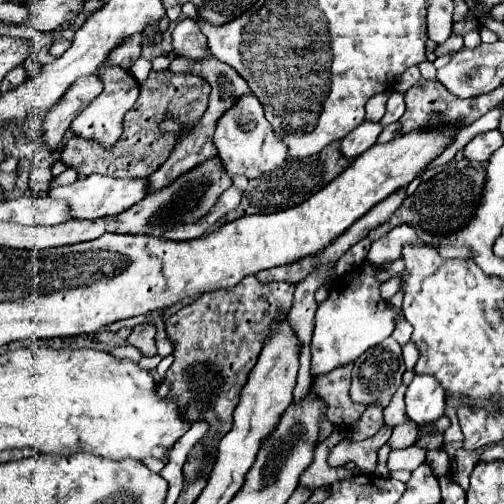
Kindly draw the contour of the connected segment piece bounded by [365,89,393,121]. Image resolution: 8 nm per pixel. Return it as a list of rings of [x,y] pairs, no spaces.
[[[385,91],[385,93],[377,93],[375,97],[371,97],[367,101],[367,119],[365,121],[379,121],[383,115],[385,115],[385,103],[389,99],[393,91]]]

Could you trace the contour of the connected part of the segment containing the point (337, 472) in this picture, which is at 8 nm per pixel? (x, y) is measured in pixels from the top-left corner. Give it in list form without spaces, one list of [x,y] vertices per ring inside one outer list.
[[[335,429],[331,433],[329,439],[325,439],[323,443],[319,443],[315,447],[315,453],[313,453],[313,463],[305,469],[305,473],[301,475],[299,479],[299,485],[305,487],[305,489],[311,489],[315,491],[317,487],[321,485],[331,485],[339,479],[345,479],[345,477],[351,477],[353,473],[347,471],[347,469],[333,469],[327,465],[327,455],[329,455],[329,447],[335,445],[345,433],[341,429]]]

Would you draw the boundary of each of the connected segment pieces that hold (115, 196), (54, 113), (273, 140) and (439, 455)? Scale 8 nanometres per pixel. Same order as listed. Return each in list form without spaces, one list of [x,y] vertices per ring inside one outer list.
[[[89,175],[71,185],[59,185],[47,195],[65,201],[69,219],[75,219],[75,205],[77,205],[77,219],[99,219],[123,213],[125,209],[139,203],[145,197],[145,193],[147,193],[147,179],[115,179],[105,175]]]
[[[95,71],[89,77],[79,77],[73,81],[73,85],[65,91],[61,101],[47,113],[43,133],[45,133],[45,145],[49,151],[57,147],[57,143],[63,139],[65,131],[69,129],[73,117],[77,117],[103,89],[99,71]]]
[[[251,93],[241,95],[235,101],[235,105],[225,115],[219,117],[213,143],[227,167],[229,175],[239,173],[239,175],[245,175],[247,179],[255,179],[265,171],[277,169],[287,157],[287,149],[285,149],[283,141],[273,135],[269,121],[265,121],[265,117],[263,117],[263,107],[261,107],[259,99]]]
[[[442,448],[427,451],[425,461],[431,466],[433,473],[437,477],[450,472],[449,457]]]

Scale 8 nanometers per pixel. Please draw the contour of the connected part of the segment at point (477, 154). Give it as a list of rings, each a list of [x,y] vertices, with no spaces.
[[[497,129],[487,131],[487,133],[481,133],[481,135],[473,137],[473,139],[465,145],[463,155],[465,155],[469,161],[483,163],[483,161],[487,161],[487,159],[493,155],[493,151],[497,151],[497,149],[501,147],[501,141],[503,141],[503,137],[501,137],[501,133],[499,133]]]

